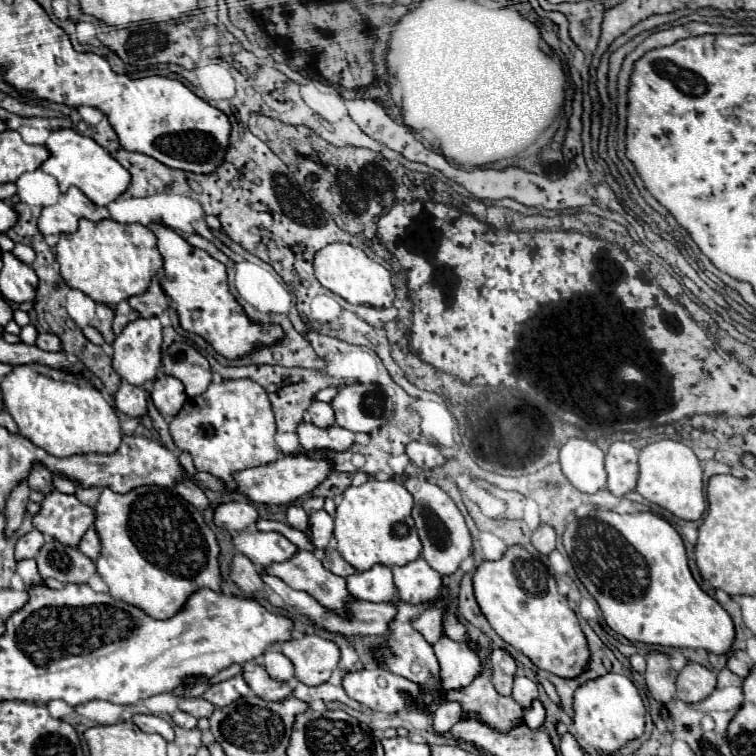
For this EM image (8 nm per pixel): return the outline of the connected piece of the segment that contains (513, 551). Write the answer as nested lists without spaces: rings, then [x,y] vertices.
[[[509,545],[501,559],[483,561],[475,569],[473,589],[475,599],[483,609],[483,615],[487,617],[489,625],[497,631],[497,635],[515,649],[523,651],[523,655],[527,655],[539,669],[545,669],[559,677],[577,677],[583,671],[583,665],[587,663],[589,657],[589,649],[587,639],[583,637],[583,631],[579,627],[577,615],[569,607],[567,597],[559,595],[555,579],[547,571],[547,567],[539,559],[531,559],[531,553],[523,545]]]

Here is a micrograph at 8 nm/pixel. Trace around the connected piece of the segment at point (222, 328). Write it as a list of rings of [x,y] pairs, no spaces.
[[[149,223],[147,227],[155,233],[159,241],[159,251],[165,259],[165,271],[167,271],[167,277],[161,281],[161,285],[167,297],[175,303],[183,329],[193,331],[203,339],[207,339],[227,359],[243,357],[255,345],[275,343],[283,335],[279,325],[257,325],[249,321],[243,307],[229,293],[227,271],[223,263],[213,259],[203,249],[191,247],[183,237],[179,237],[173,229],[167,229],[161,223]]]

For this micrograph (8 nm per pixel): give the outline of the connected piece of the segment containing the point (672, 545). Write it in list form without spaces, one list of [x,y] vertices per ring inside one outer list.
[[[595,509],[589,517],[571,515],[563,533],[563,547],[573,561],[577,577],[595,597],[607,625],[615,633],[627,637],[631,643],[641,641],[663,647],[693,647],[707,649],[715,655],[729,651],[735,639],[733,621],[727,611],[697,585],[687,563],[683,539],[663,517],[651,511],[621,515],[609,509]]]

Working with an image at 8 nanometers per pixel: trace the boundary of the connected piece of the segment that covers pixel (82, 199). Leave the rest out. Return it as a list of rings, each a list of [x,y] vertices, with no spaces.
[[[71,187],[67,193],[59,195],[55,205],[43,207],[39,217],[39,231],[43,235],[61,235],[61,233],[75,233],[79,219],[103,221],[109,219],[111,213],[107,207],[95,205],[81,189]]]

